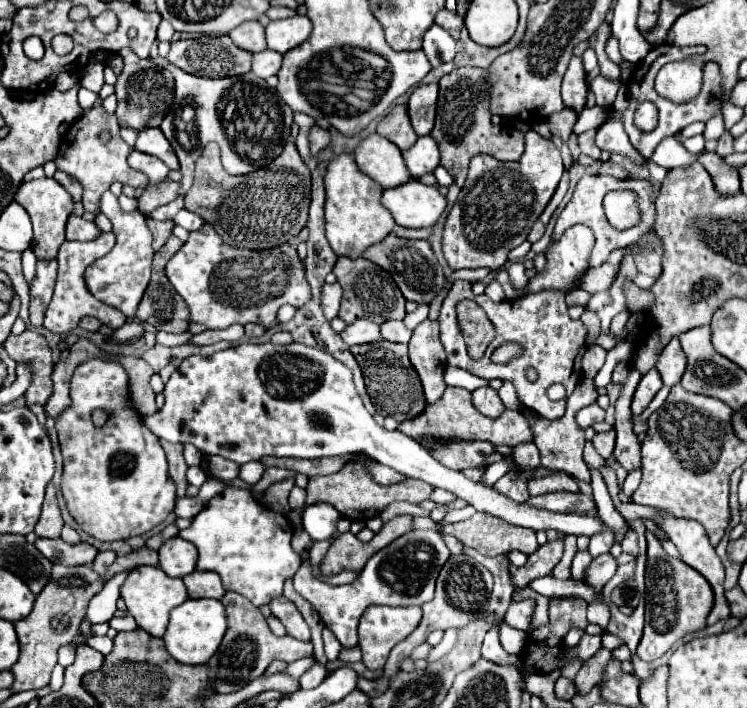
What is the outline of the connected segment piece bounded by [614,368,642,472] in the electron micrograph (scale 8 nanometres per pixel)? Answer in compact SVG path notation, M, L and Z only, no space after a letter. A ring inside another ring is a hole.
M632 368L630 376L626 378L624 386L622 386L622 394L616 402L616 448L614 448L614 460L620 462L628 472L634 470L636 466L640 466L640 442L638 436L632 432L632 422L630 422L630 402L632 402L632 394L640 382L642 374Z

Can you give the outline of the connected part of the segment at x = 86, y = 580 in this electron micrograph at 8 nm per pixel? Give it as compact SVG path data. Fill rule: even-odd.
M54 564L50 582L46 584L46 588L40 594L40 608L38 608L38 598L36 598L34 608L28 614L28 618L14 624L18 640L20 640L20 658L12 666L12 674L16 678L12 684L14 692L42 688L50 682L50 674L52 674L52 668L56 664L56 650L74 638L74 634L80 628L80 620L86 614L86 606L88 606L90 598L94 594L98 594L104 580L108 579L109 576L98 576L92 570L92 566L68 568L62 564ZM58 582L74 582L74 586L62 586Z

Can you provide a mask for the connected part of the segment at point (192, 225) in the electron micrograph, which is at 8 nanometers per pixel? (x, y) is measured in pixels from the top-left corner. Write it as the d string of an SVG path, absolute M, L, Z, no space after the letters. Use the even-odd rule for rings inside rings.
M180 210L180 212L174 216L174 222L180 224L180 226L184 226L188 232L198 230L198 228L204 224L204 220L202 220L198 214L190 212L190 210Z

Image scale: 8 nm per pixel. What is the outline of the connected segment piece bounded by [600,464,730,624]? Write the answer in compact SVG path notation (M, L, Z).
M604 464L604 466L600 466L600 472L602 472L602 476L604 476L604 482L606 482L606 486L608 486L608 492L610 492L610 496L612 496L612 502L614 502L616 510L618 510L626 520L652 520L654 524L662 526L662 530L668 534L668 538L678 546L678 550L680 550L680 554L682 554L682 560L684 560L688 566L692 566L694 570L698 570L698 572L710 582L716 600L714 600L714 608L712 608L712 612L710 612L710 616L708 616L708 624L716 624L716 622L720 622L720 620L726 620L726 618L730 616L730 604L726 604L726 596L724 596L724 566L722 566L720 558L716 556L714 546L710 546L708 534L706 534L706 530L702 528L702 524L698 524L698 522L694 522L694 520L670 518L670 514L662 514L662 510L652 510L652 506L642 506L642 504L638 506L638 504L634 504L634 502L620 502L620 498L618 498L620 486L618 486L614 468L610 468L608 464Z

